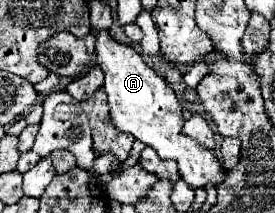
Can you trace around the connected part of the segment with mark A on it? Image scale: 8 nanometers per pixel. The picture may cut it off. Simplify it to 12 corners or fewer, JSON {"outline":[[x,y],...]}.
{"outline":[[107,31],[95,59],[111,123],[173,159],[189,187],[219,185],[217,157],[183,135],[181,103]]}

